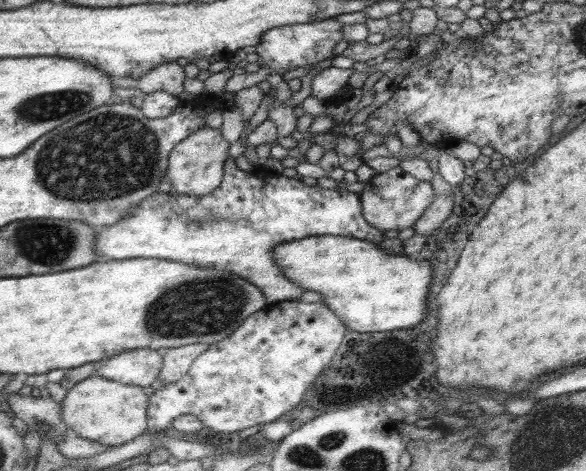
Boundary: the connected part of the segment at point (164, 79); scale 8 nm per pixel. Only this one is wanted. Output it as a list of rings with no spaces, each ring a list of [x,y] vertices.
[[[175,61],[159,64],[141,78],[129,78],[128,76],[110,78],[110,85],[114,88],[137,88],[145,94],[163,91],[176,97],[182,91],[184,82],[183,67]]]

